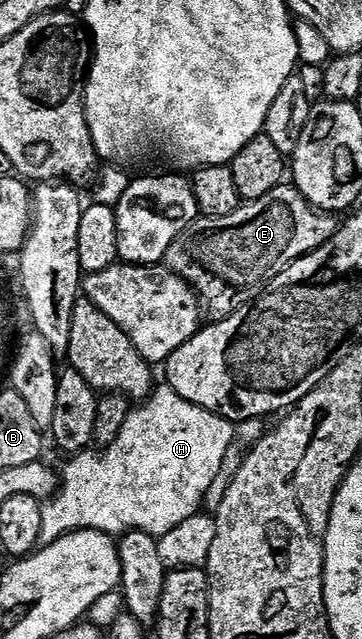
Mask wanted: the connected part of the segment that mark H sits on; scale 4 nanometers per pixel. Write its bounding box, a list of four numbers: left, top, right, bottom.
[42,383,235,544]

